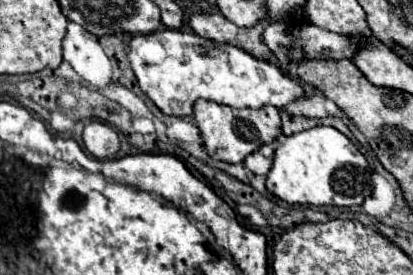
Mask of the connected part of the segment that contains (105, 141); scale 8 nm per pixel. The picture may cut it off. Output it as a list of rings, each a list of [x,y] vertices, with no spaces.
[[[92,121],[84,127],[82,141],[84,141],[84,147],[88,149],[88,153],[92,153],[98,159],[110,159],[120,149],[118,133],[110,125],[100,123],[100,121]]]

